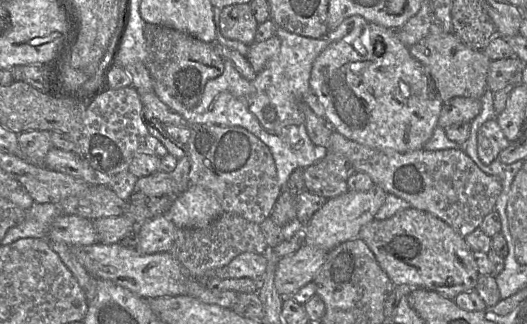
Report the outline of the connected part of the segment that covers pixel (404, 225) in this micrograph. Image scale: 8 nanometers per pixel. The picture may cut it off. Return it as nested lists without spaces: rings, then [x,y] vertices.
[[[410,207],[385,220],[374,219],[361,229],[359,237],[372,250],[394,285],[405,284],[433,290],[452,300],[462,292],[475,290],[480,274],[473,258],[473,250],[463,236],[429,212]]]

